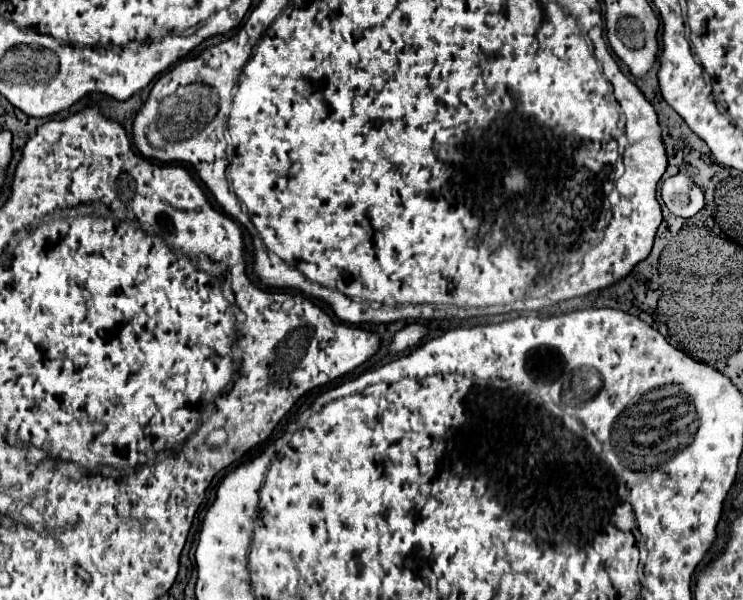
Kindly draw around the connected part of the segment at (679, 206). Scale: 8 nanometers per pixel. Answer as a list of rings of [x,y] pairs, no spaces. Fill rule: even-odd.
[[[676,174],[664,180],[660,196],[668,210],[680,218],[692,218],[704,208],[704,194],[686,174]]]

